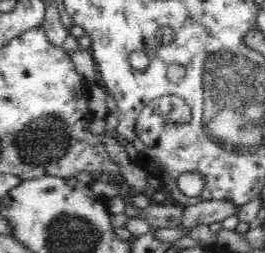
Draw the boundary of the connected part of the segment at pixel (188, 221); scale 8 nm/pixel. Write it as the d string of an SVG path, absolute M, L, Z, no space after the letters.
M212 200L207 202L200 202L196 205L189 205L183 207L183 214L181 217L181 229L191 230L196 225L210 225L211 223L221 222L230 215L238 214L239 207L226 200Z

